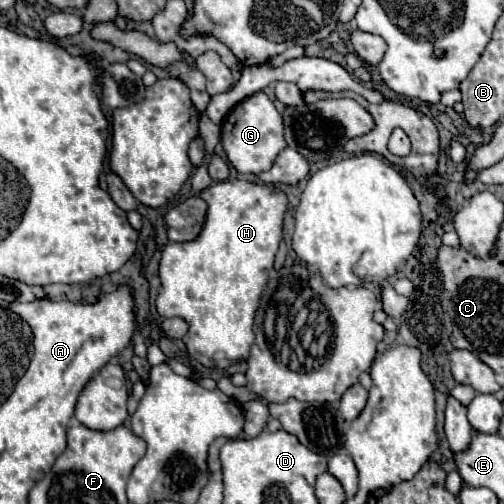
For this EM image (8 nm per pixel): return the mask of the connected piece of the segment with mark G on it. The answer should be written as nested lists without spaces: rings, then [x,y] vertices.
[[[253,93],[251,97],[243,99],[231,113],[225,117],[221,125],[221,143],[227,153],[229,163],[245,175],[257,175],[261,171],[269,171],[275,163],[275,157],[287,147],[283,139],[283,119],[281,113],[275,109],[273,101],[263,93]]]

